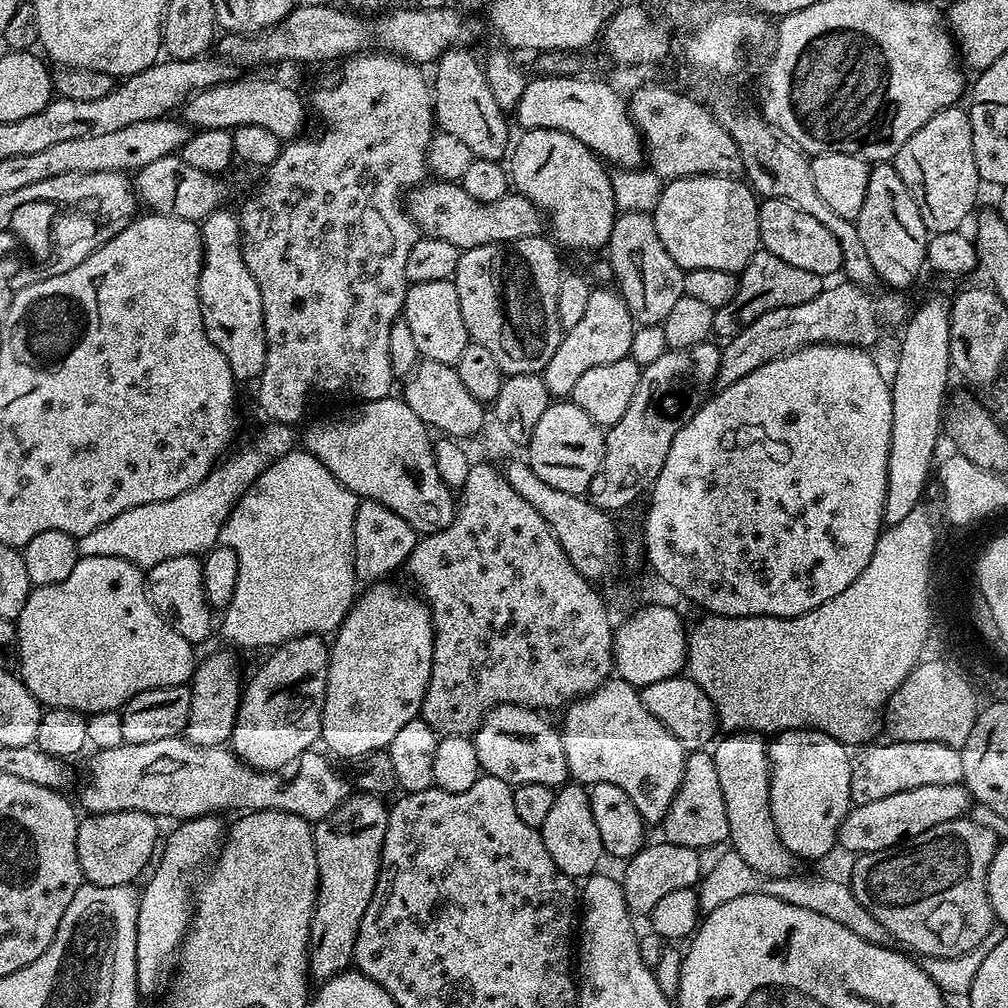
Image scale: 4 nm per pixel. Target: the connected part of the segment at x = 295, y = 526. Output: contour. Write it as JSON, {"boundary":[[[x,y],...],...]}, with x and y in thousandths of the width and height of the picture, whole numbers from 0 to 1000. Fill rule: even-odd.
{"boundary":[[[291,446],[285,448],[276,458],[272,458],[259,470],[240,490],[240,494],[230,503],[230,509],[224,514],[224,518],[218,527],[218,539],[228,542],[232,550],[236,550],[236,581],[232,581],[232,593],[228,593],[225,603],[221,604],[222,616],[217,616],[216,627],[219,627],[230,639],[238,643],[262,643],[269,645],[276,639],[282,639],[285,635],[291,635],[297,631],[311,629],[329,629],[336,623],[343,609],[349,604],[349,600],[355,590],[355,576],[351,565],[351,510],[355,493],[348,488],[315,454],[312,454],[305,446]]]}

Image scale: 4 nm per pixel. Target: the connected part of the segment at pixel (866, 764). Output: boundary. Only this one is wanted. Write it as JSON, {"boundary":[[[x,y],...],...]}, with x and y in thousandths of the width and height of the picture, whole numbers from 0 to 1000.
{"boundary":[[[927,735],[878,737],[861,740],[866,742],[858,741],[853,754],[851,750],[846,757],[843,772],[846,799],[871,796],[871,792],[883,792],[883,788],[907,784],[911,780],[942,780],[953,777],[954,748],[951,742],[943,742]]]}

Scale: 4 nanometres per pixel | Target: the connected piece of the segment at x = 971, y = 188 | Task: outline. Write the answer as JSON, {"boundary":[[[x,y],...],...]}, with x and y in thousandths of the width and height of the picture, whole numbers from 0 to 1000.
{"boundary":[[[945,105],[927,113],[927,117],[923,117],[923,121],[919,121],[919,125],[911,129],[911,133],[903,133],[895,149],[891,149],[887,166],[895,181],[899,181],[899,188],[903,188],[922,231],[949,229],[955,223],[952,221],[960,213],[961,215],[965,213],[964,205],[968,202],[968,193],[971,192],[972,187],[974,188],[974,180],[970,173],[970,165],[966,165],[966,141],[962,117],[955,106]]]}

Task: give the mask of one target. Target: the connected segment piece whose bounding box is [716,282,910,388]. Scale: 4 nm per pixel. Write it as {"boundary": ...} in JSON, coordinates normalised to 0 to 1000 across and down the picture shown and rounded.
{"boundary":[[[832,280],[826,284],[818,285],[817,289],[812,292],[804,300],[796,300],[796,304],[776,304],[768,308],[760,308],[744,323],[740,323],[731,333],[721,334],[720,340],[714,345],[714,358],[712,359],[712,371],[710,372],[710,381],[714,385],[724,383],[732,379],[732,375],[740,375],[752,363],[760,363],[760,359],[773,357],[775,353],[781,353],[790,345],[798,345],[802,341],[847,341],[850,343],[865,343],[873,337],[873,332],[880,325],[892,326],[900,318],[903,313],[903,305],[897,299],[898,291],[893,288],[877,288],[874,294],[864,294],[864,289],[856,285],[840,280]]]}

